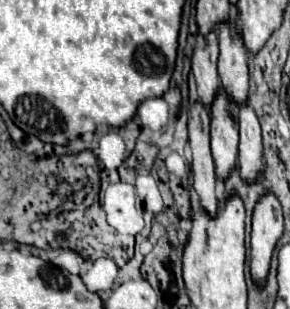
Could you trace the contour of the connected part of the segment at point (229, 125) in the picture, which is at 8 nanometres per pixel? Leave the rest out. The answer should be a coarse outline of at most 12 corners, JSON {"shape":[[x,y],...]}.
{"shape":[[219,86],[211,114],[215,172],[237,164],[237,104]]}

